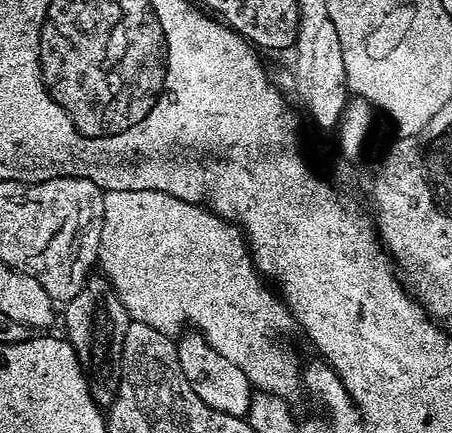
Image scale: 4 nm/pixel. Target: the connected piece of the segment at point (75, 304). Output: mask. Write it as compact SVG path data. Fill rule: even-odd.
M95 273L87 278L77 297L66 300L65 307L67 312L61 315L61 323L63 319L67 326L65 338L75 346L93 401L101 409L110 409L121 381L121 349L125 345L125 329L129 322L125 305L110 281L102 274Z

